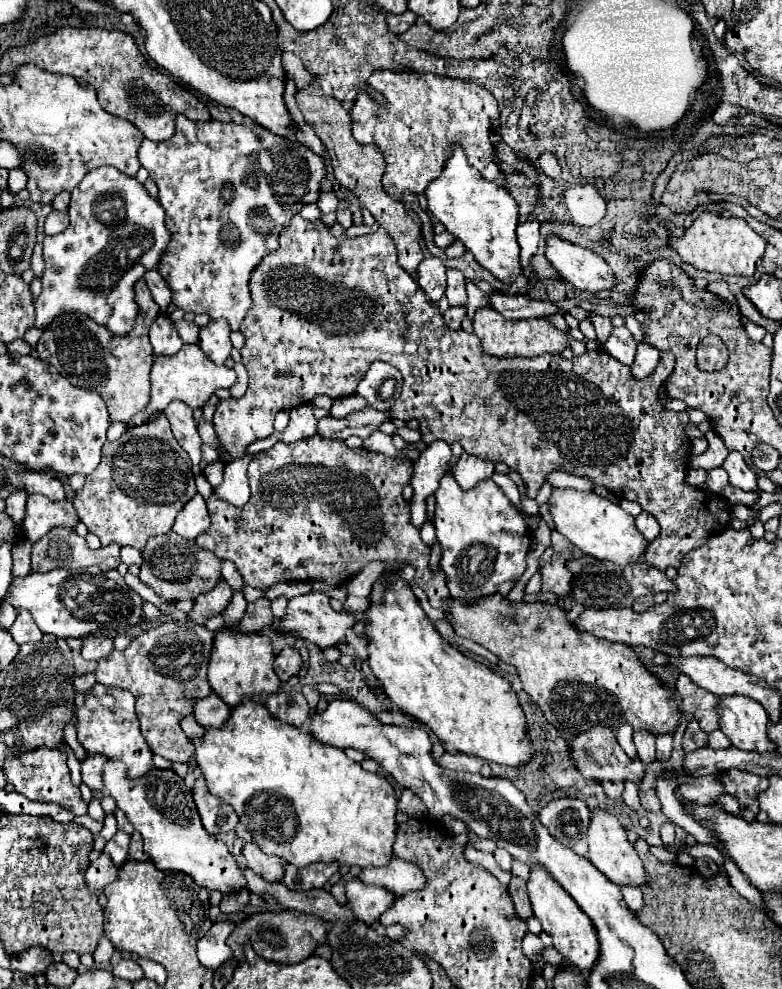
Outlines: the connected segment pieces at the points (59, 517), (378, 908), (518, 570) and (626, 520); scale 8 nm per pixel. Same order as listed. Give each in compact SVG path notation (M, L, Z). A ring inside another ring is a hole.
M28 495L22 527L30 541L38 541L54 527L76 527L78 515L70 501L48 501L44 495Z
M350 879L348 883L344 883L344 889L348 899L346 905L352 909L352 913L356 913L356 919L364 923L376 921L394 901L394 893L382 887L366 885L358 879Z
M452 471L442 477L434 495L436 513L432 523L438 543L444 549L440 567L446 573L452 597L464 603L492 593L506 597L526 571L526 555L530 549L530 531L516 507L492 479L484 479L476 487L464 491L456 485Z
M552 487L552 495L548 499L550 515L554 519L556 531L562 533L568 541L572 541L582 553L592 555L596 559L608 559L616 565L626 567L632 561L638 561L644 553L646 539L638 533L634 525L634 517L624 513L616 503L596 493L584 493L576 489L560 489Z

